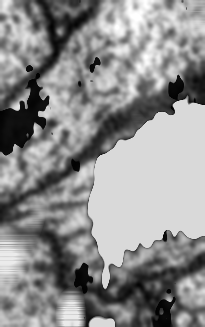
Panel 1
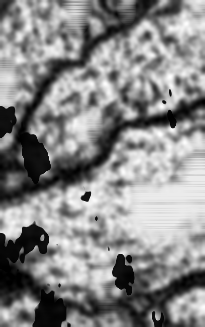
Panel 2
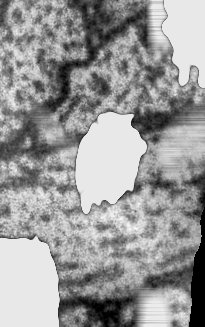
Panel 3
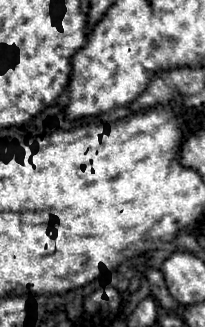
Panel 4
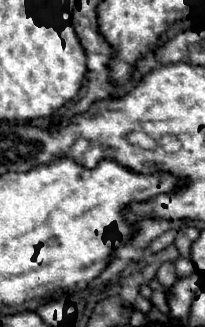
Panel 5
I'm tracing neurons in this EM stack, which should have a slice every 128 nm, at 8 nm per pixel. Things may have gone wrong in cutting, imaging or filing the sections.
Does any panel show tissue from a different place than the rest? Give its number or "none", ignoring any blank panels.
none

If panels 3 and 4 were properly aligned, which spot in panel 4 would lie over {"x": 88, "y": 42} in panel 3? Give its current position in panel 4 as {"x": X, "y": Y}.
{"x": 80, "y": 24}

